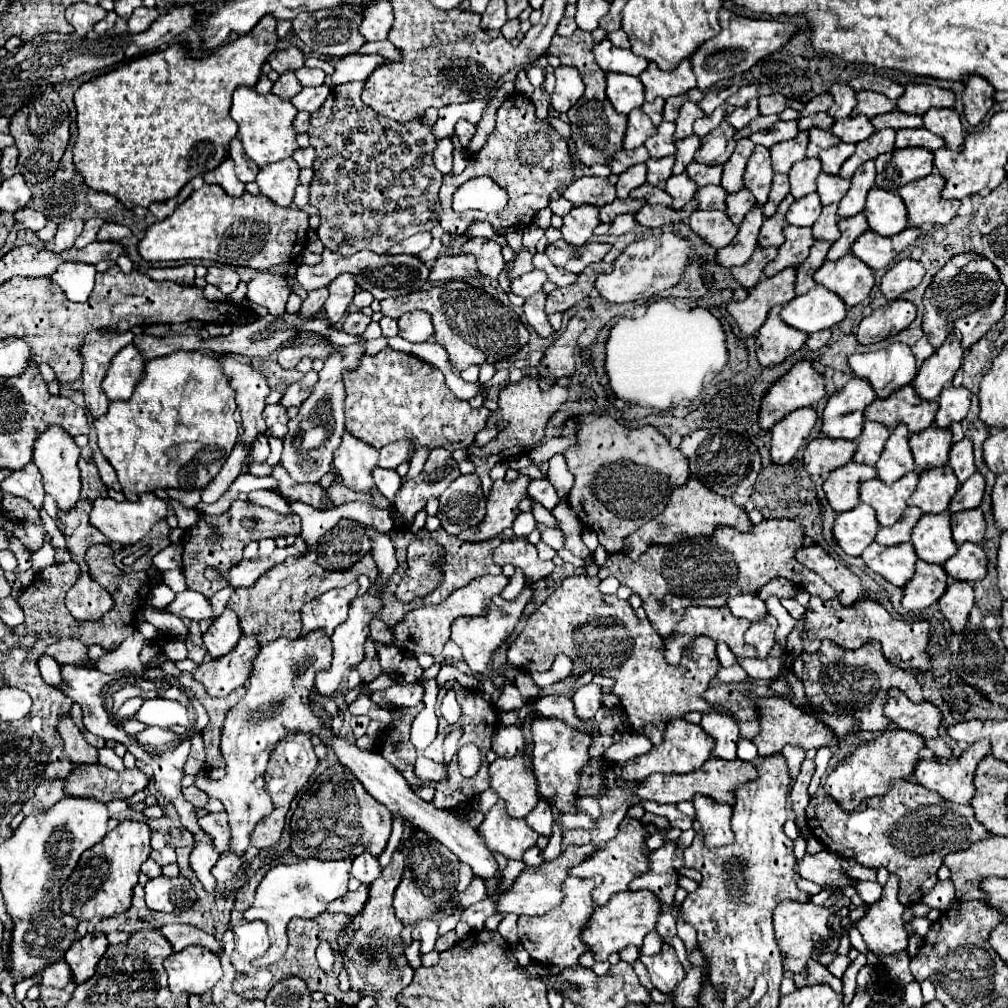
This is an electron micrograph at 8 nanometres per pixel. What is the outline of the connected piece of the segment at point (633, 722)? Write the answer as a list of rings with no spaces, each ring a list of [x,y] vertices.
[[[570,576],[566,578],[554,592],[548,596],[548,600],[528,618],[524,630],[518,634],[516,642],[508,648],[508,662],[516,668],[522,668],[526,672],[544,672],[552,668],[552,662],[558,654],[566,654],[574,666],[570,676],[578,676],[582,672],[612,676],[612,694],[620,698],[620,704],[624,708],[624,714],[628,716],[628,724],[638,734],[644,734],[652,744],[660,744],[664,738],[664,728],[670,718],[682,718],[686,712],[698,710],[698,712],[710,712],[712,706],[702,698],[706,692],[710,680],[718,672],[718,658],[716,658],[716,642],[712,638],[696,638],[690,644],[690,650],[682,656],[682,662],[678,668],[672,668],[664,662],[662,656],[662,638],[658,636],[658,630],[650,626],[648,618],[640,620],[636,618],[634,610],[626,600],[618,600],[618,596],[604,596],[598,590],[600,578],[590,576]]]

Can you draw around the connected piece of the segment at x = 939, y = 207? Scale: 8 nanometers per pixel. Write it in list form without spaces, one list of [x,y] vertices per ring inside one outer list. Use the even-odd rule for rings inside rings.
[[[930,174],[898,190],[900,198],[908,208],[910,226],[922,226],[928,222],[946,224],[956,214],[956,208],[952,208],[952,202],[942,198],[940,194],[942,188],[944,188],[944,180],[940,178],[940,174]]]

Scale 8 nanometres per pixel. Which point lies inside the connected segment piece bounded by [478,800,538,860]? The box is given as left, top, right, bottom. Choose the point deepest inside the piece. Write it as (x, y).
(510, 837)

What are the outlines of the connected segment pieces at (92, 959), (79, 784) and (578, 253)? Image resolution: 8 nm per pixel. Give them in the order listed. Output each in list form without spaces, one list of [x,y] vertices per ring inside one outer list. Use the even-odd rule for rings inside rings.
[[[100,932],[86,934],[82,940],[76,940],[70,950],[66,950],[64,960],[70,966],[72,972],[72,982],[82,984],[86,978],[92,978],[98,960],[108,948],[108,940]]]
[[[78,764],[66,778],[66,792],[70,796],[82,796],[82,798],[98,798],[100,802],[110,802],[110,800],[126,800],[134,796],[136,792],[144,790],[148,786],[148,778],[142,770],[132,768],[124,772],[114,772],[102,764]]]
[[[558,240],[554,244],[548,244],[544,252],[554,262],[554,266],[580,274],[590,264],[600,262],[610,248],[612,248],[610,244],[598,244],[598,242],[588,242],[586,246],[570,246],[568,242]]]

